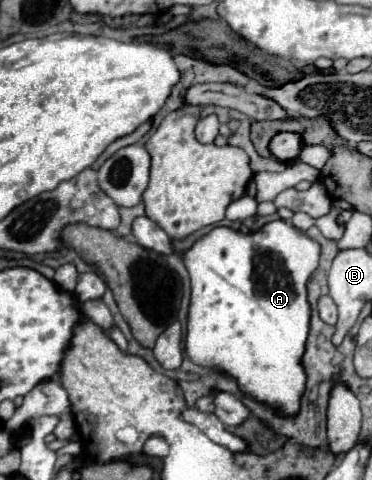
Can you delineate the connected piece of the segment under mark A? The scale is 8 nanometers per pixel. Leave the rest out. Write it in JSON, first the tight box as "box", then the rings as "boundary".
{"box":[182,220,322,418],"boundary":[[[272,220],[272,222],[264,224],[260,230],[250,232],[250,234],[236,232],[236,230],[228,228],[228,226],[216,226],[208,234],[198,238],[182,254],[182,262],[184,262],[184,266],[186,266],[188,274],[190,274],[190,308],[188,308],[188,322],[186,322],[186,354],[188,354],[188,358],[192,362],[196,362],[198,366],[210,368],[210,370],[214,370],[214,372],[218,372],[222,376],[228,376],[228,378],[236,380],[238,390],[242,392],[242,396],[254,398],[262,406],[268,406],[268,408],[276,410],[276,414],[280,418],[288,418],[288,416],[296,416],[298,414],[300,398],[302,398],[302,394],[306,390],[306,374],[302,366],[302,356],[306,352],[306,340],[308,340],[308,332],[310,332],[310,302],[308,302],[306,282],[310,280],[310,276],[318,268],[320,252],[322,252],[320,244],[316,240],[312,240],[310,236],[306,236],[302,230],[298,230],[296,226],[292,226],[286,220]]]}

